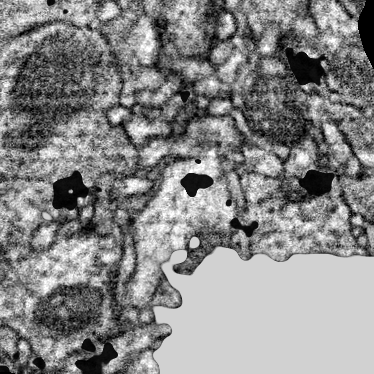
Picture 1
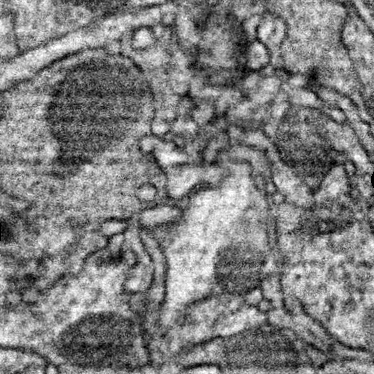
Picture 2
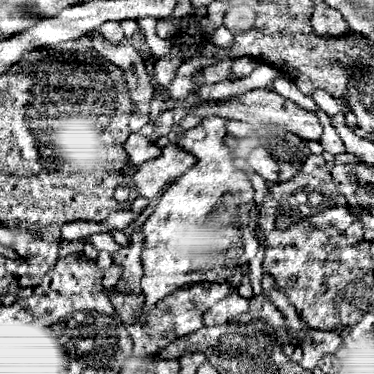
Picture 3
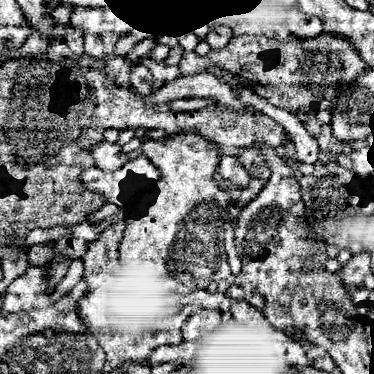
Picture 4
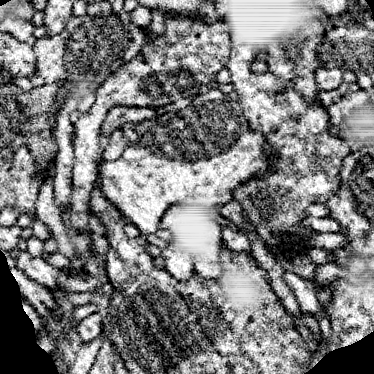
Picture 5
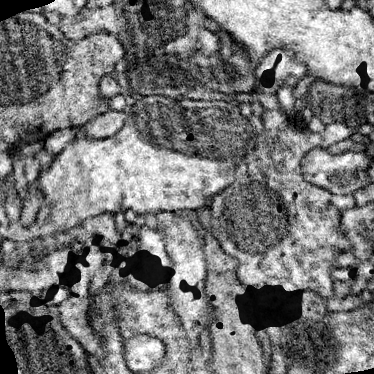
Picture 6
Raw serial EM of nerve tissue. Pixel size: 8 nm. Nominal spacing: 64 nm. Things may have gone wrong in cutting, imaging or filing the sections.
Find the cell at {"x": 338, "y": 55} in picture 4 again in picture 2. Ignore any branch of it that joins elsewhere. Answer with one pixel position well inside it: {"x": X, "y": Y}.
{"x": 313, "y": 44}

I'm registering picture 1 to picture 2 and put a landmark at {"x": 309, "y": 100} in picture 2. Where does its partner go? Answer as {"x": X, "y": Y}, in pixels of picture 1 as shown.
{"x": 277, "y": 69}

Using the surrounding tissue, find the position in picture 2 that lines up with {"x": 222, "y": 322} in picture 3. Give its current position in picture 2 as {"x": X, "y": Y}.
{"x": 238, "y": 332}

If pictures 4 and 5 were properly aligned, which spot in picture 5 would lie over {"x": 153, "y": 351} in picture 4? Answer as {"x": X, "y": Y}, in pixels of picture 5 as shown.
{"x": 318, "y": 112}

